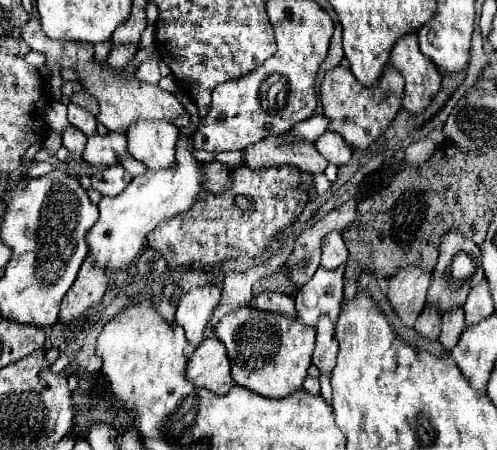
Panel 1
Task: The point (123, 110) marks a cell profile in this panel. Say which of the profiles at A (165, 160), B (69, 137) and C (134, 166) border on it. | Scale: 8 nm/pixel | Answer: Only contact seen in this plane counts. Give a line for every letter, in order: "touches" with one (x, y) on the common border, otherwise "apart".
A: touches (147, 120)
B: apart
C: apart

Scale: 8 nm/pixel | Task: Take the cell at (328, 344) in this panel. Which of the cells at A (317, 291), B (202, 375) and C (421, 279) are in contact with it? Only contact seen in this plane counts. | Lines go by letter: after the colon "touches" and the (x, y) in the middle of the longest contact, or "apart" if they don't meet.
A: touches (327, 317)
B: apart
C: apart

